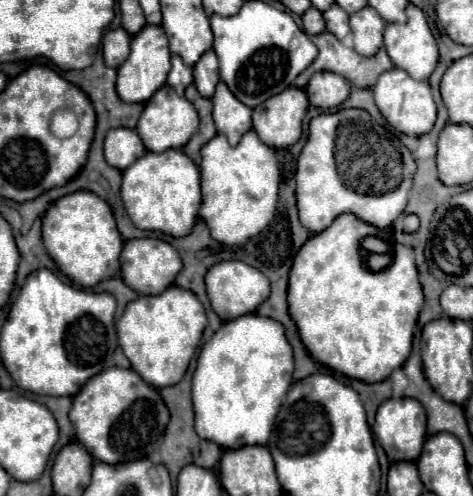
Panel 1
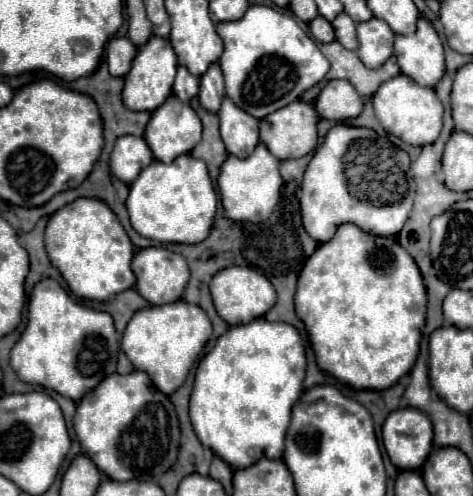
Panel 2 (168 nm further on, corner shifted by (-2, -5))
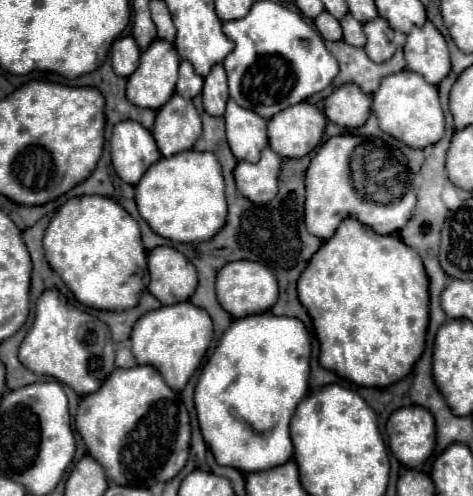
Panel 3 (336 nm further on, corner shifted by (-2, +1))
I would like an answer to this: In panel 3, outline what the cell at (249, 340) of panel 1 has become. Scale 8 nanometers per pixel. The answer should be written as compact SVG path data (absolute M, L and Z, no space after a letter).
M270 312L264 314L254 314L254 316L246 316L246 318L238 318L232 322L232 326L224 332L220 344L216 346L214 354L210 356L210 360L206 362L206 366L202 368L200 380L196 384L196 392L194 392L194 402L196 402L196 414L198 414L198 422L200 422L200 430L204 436L204 442L208 444L208 448L212 450L214 458L218 464L222 466L232 466L236 470L242 472L262 472L266 468L274 468L274 464L284 464L286 460L292 458L294 454L294 446L290 440L290 420L294 416L294 410L298 406L298 402L308 394L308 376L310 376L310 336L306 326L298 320L298 318L290 318L290 316L274 316Z

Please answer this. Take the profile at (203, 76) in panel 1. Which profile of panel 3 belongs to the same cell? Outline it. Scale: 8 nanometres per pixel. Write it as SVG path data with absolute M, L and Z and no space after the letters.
M216 64L212 72L204 78L202 100L204 100L204 110L210 116L224 116L226 100L228 100L228 84L222 64Z

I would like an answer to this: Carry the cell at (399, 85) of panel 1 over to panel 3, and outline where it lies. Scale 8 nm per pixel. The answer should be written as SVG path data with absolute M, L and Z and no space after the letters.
M402 70L386 76L386 80L382 80L380 88L374 92L372 112L376 114L380 128L386 134L410 148L432 146L444 136L444 112L438 100L438 88L428 84L416 72Z

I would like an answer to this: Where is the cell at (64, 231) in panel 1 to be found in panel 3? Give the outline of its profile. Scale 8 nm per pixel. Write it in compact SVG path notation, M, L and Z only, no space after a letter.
M70 198L46 228L44 252L48 264L72 290L74 298L96 310L120 312L134 308L150 282L140 226L112 198Z

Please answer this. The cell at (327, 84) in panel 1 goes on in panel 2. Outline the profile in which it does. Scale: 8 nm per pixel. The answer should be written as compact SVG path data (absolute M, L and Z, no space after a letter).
M330 80L314 102L318 114L328 120L346 120L362 112L364 100L346 80Z

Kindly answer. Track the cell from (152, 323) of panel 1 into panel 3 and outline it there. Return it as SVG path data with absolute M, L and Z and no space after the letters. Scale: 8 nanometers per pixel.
M180 302L172 306L160 306L158 310L144 314L136 322L130 340L136 362L158 368L166 384L170 384L174 392L182 392L182 388L186 386L186 382L190 380L190 376L196 372L202 358L206 356L212 338L214 338L214 330L208 312L190 302Z

